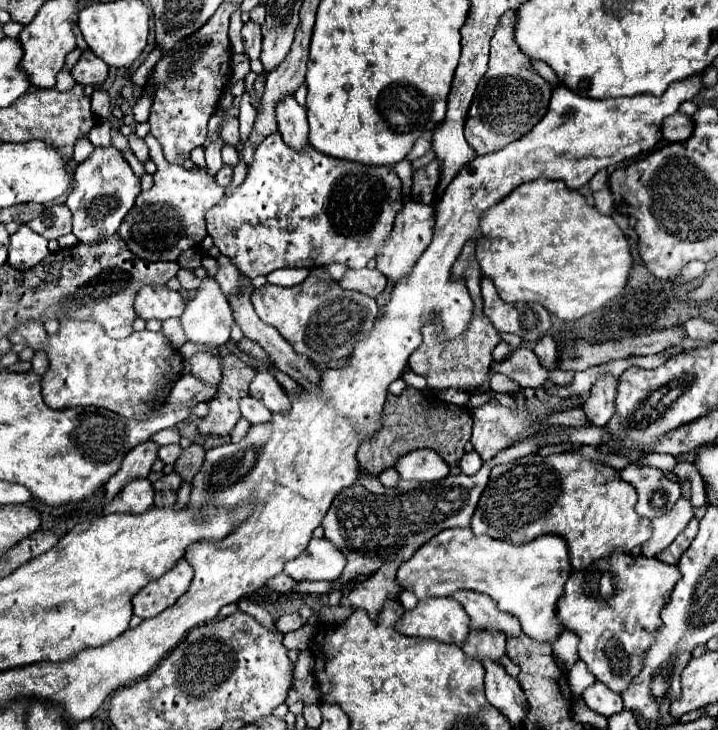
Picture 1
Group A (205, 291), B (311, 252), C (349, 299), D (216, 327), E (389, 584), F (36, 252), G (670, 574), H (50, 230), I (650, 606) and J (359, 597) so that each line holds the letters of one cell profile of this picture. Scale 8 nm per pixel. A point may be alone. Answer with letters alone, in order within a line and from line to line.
A D
B
C
E J
F
G I
H

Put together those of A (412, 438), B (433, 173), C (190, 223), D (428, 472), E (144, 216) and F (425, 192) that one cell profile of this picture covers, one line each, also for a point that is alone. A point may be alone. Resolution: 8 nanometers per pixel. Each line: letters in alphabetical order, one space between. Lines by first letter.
A
B F
C E
D

